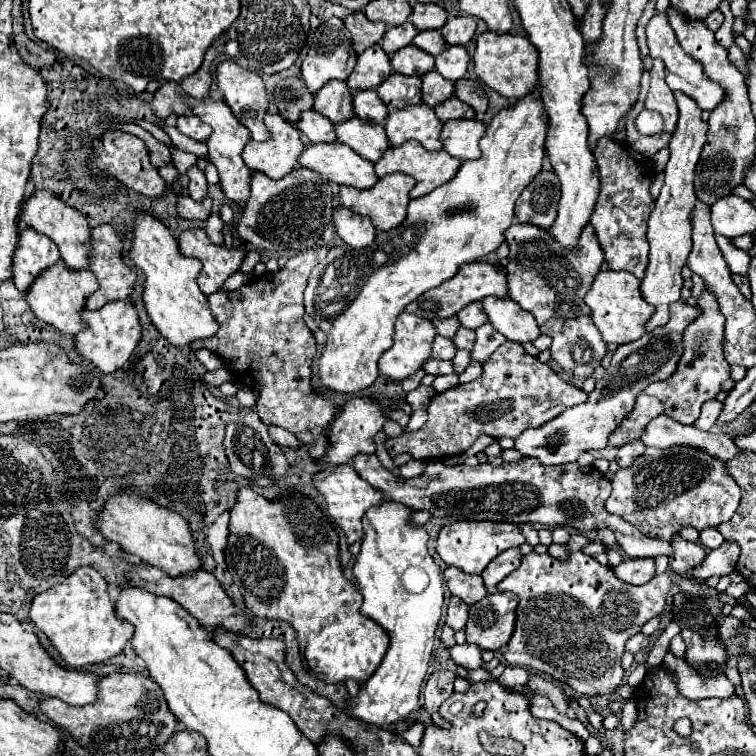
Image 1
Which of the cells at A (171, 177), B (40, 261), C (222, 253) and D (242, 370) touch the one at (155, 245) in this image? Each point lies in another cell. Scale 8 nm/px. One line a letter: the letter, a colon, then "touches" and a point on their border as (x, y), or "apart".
A: apart
B: apart
C: touches (200, 270)
D: touches (214, 319)

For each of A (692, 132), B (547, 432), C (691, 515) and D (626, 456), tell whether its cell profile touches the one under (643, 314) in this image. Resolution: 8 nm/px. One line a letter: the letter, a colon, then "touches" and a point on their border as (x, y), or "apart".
A: touches (646, 303)
B: touches (632, 341)
C: apart
D: apart

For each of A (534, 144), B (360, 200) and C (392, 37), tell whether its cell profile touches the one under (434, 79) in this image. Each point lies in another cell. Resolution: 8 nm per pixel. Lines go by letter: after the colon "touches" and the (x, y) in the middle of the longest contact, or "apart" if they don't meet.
A: apart
B: apart
C: apart

